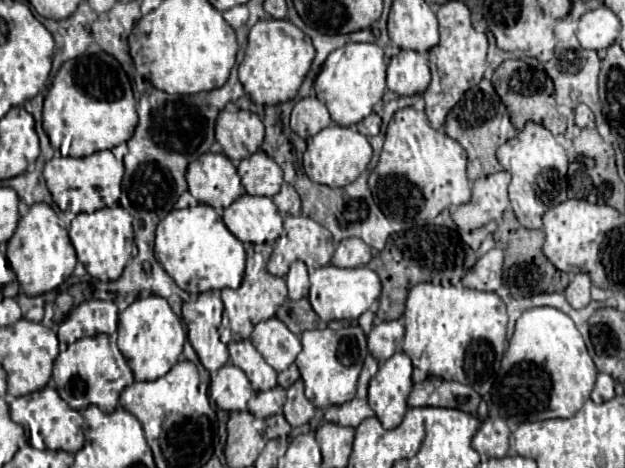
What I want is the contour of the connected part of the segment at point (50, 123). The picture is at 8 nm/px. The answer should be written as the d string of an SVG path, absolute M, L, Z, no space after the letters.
M90 45L84 55L66 61L45 96L42 125L62 156L86 157L126 143L138 125L138 115L130 79L122 65L98 45Z

